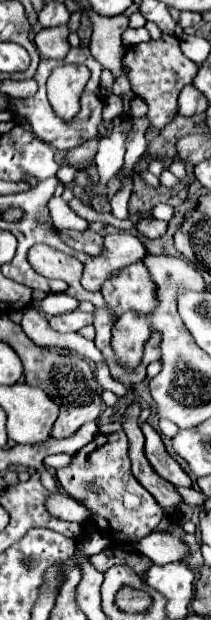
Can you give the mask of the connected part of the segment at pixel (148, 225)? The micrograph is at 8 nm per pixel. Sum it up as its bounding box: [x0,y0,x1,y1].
[136,217,168,239]

